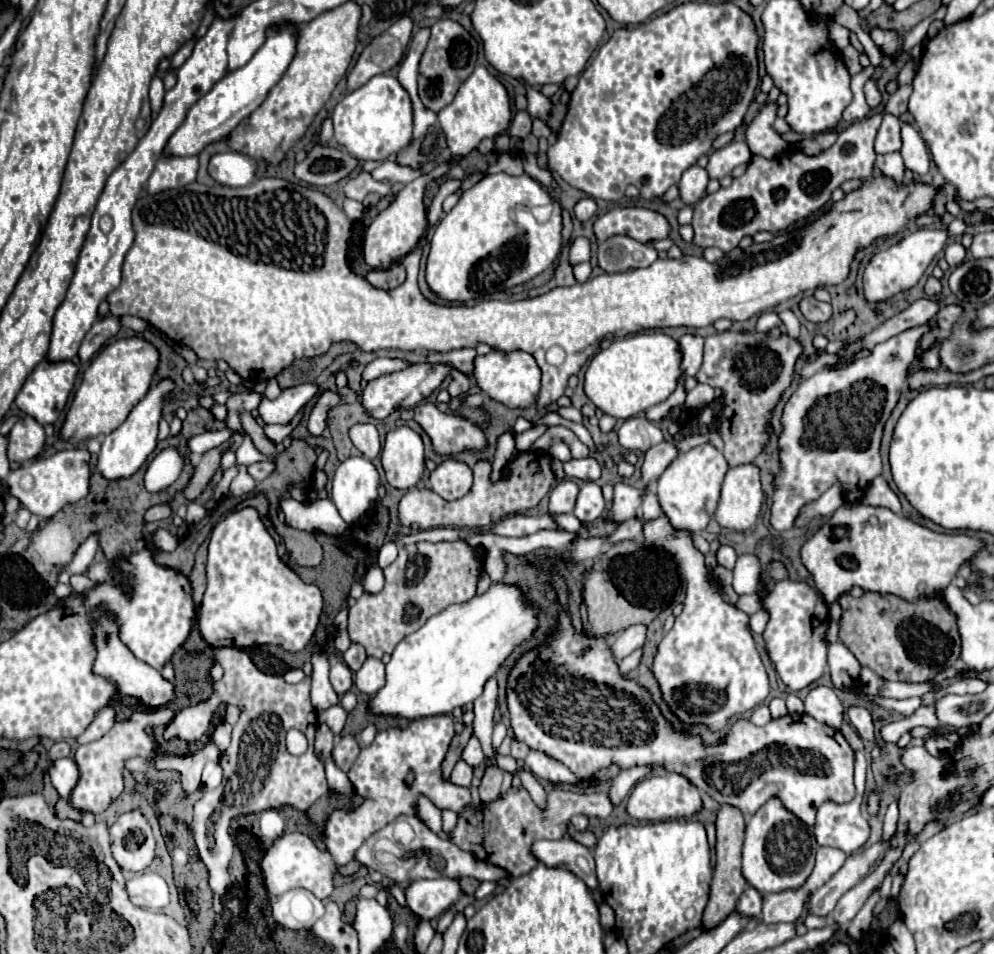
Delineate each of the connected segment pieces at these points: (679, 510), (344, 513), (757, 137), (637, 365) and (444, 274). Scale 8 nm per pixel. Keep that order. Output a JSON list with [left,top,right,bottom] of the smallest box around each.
[[656,442,728,532],[330,458,380,524],[746,102,788,158],[584,332,680,420],[426,174,561,302]]

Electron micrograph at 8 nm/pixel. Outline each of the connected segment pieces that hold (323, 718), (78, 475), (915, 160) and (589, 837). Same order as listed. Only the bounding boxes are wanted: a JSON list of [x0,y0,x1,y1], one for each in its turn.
[[318,704,348,736],[4,446,90,518],[900,124,930,174],[568,826,596,850]]

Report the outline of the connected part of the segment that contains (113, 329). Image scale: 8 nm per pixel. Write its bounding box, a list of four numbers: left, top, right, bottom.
[80,316,122,362]

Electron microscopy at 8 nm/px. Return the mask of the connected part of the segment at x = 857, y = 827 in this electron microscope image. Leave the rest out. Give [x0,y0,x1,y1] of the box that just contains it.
[814,751,870,854]

